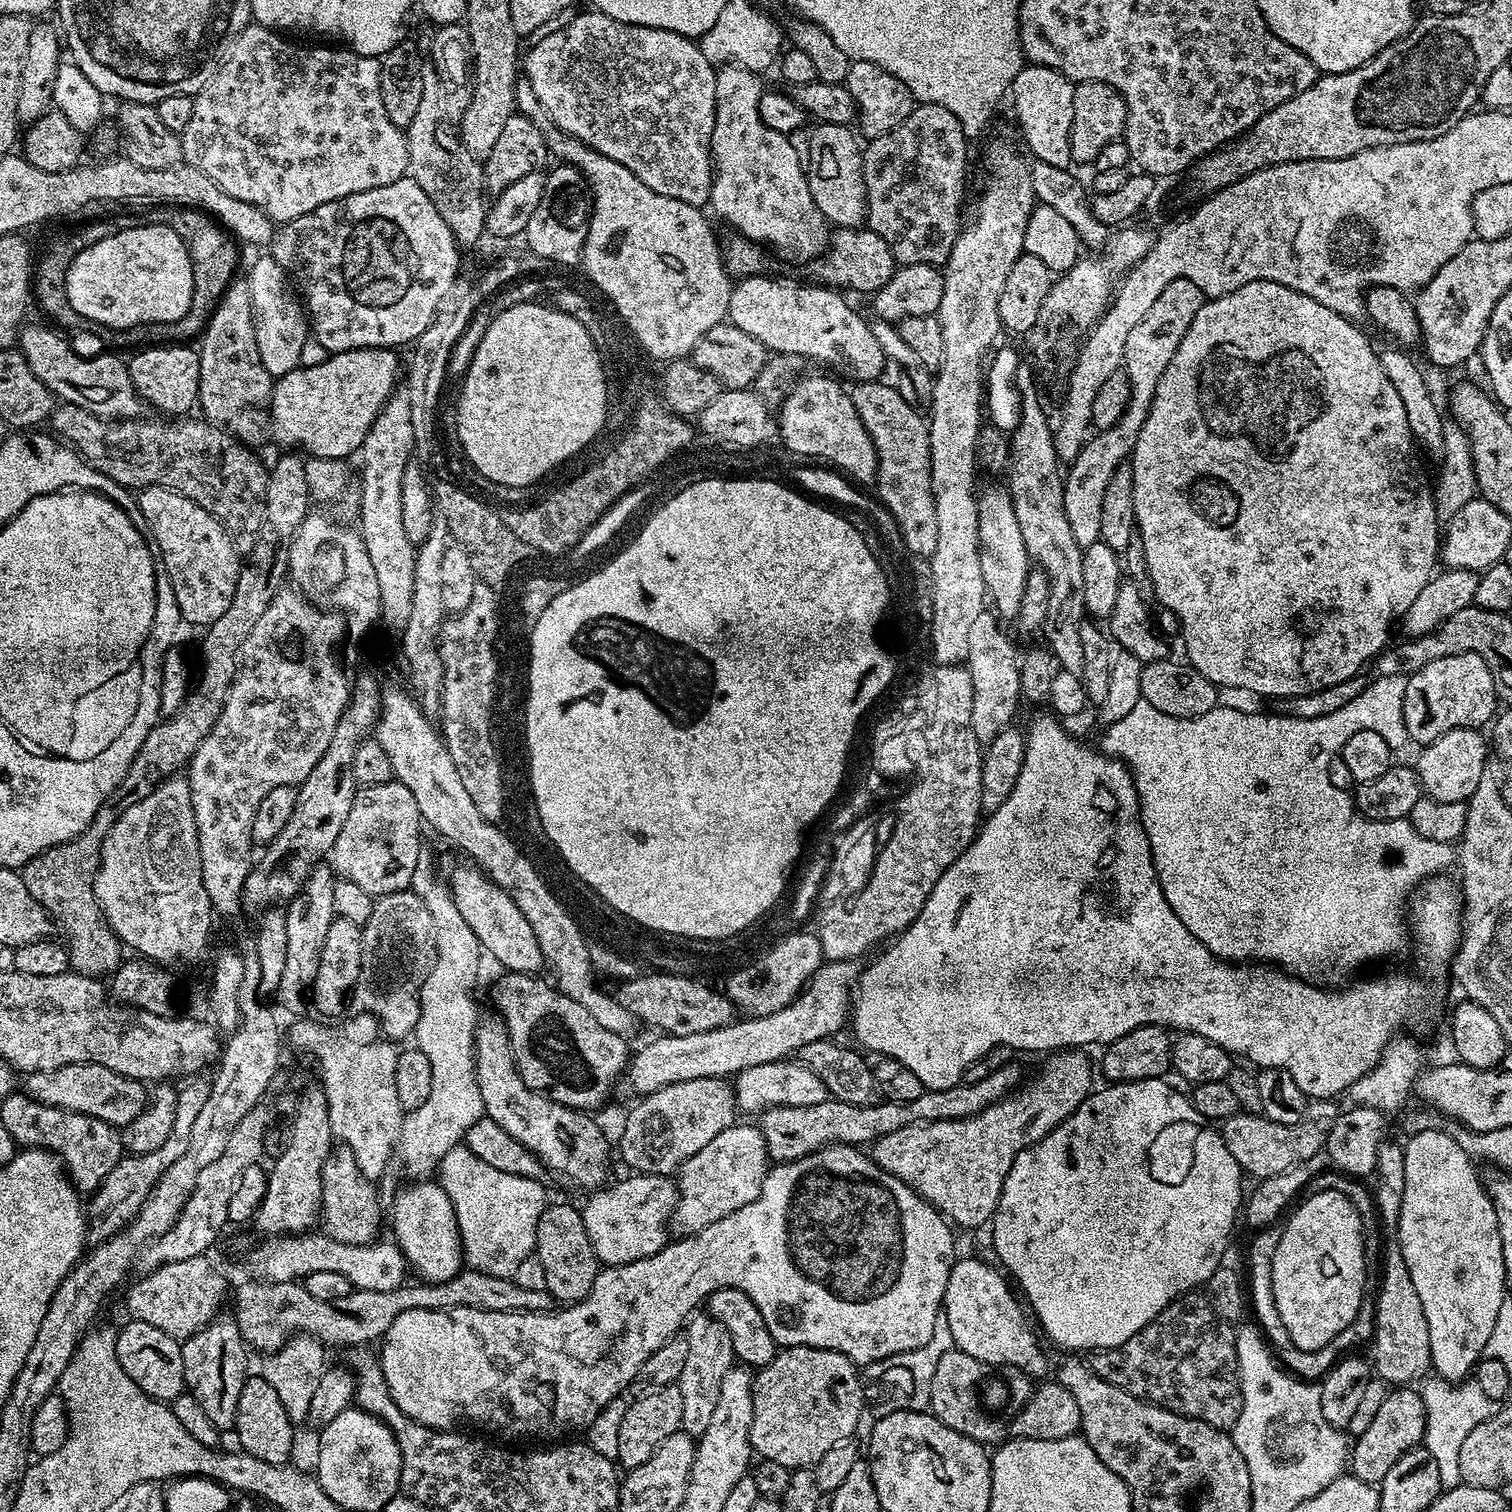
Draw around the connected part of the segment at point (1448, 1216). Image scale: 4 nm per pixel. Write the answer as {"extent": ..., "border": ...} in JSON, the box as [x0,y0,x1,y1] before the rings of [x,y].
{"extent":[1394,1128,1509,1382],"border":[[[1424,1128],[1421,1132],[1416,1132],[1409,1138],[1408,1144],[1403,1145],[1404,1161],[1406,1162],[1406,1190],[1402,1190],[1402,1210],[1396,1223],[1394,1232],[1398,1234],[1398,1243],[1402,1258],[1406,1258],[1406,1270],[1410,1270],[1410,1279],[1414,1282],[1414,1290],[1418,1290],[1418,1302],[1422,1302],[1422,1310],[1426,1314],[1426,1330],[1430,1332],[1430,1358],[1435,1375],[1441,1380],[1451,1380],[1453,1382],[1463,1382],[1469,1379],[1470,1373],[1475,1369],[1477,1360],[1484,1355],[1486,1341],[1490,1339],[1490,1333],[1494,1322],[1498,1318],[1498,1310],[1502,1302],[1506,1299],[1504,1287],[1509,1283],[1504,1269],[1504,1259],[1502,1258],[1502,1238],[1498,1230],[1498,1214],[1494,1210],[1492,1200],[1488,1197],[1488,1189],[1485,1181],[1480,1180],[1476,1173],[1477,1165],[1473,1157],[1468,1155],[1463,1143],[1456,1140],[1448,1132],[1439,1132],[1436,1128]]]}

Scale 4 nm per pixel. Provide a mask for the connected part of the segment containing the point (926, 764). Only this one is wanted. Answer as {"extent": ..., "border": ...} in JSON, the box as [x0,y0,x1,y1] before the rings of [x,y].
{"extent":[814,664,984,961],"border":[[[941,664],[936,666],[936,680],[932,683],[933,696],[922,702],[922,722],[916,726],[916,742],[914,744],[913,757],[920,760],[920,773],[911,781],[912,789],[904,796],[904,801],[900,804],[900,813],[896,816],[896,825],[892,828],[892,833],[888,836],[888,841],[883,841],[882,847],[877,851],[876,861],[874,862],[874,870],[870,874],[870,878],[866,882],[866,886],[862,890],[858,890],[858,894],[854,894],[854,898],[850,899],[847,894],[840,891],[833,891],[833,896],[828,900],[828,912],[817,911],[814,916],[816,925],[814,931],[820,938],[820,945],[824,951],[825,961],[834,960],[850,960],[855,961],[863,952],[868,952],[875,946],[879,940],[887,941],[889,938],[895,938],[909,928],[914,922],[914,918],[918,918],[918,914],[922,910],[922,906],[926,906],[926,898],[930,898],[930,890],[934,890],[934,882],[938,882],[938,878],[942,878],[944,871],[948,869],[952,863],[959,858],[965,848],[972,845],[976,839],[978,825],[982,820],[980,811],[980,799],[982,798],[982,762],[984,754],[979,738],[974,734],[974,726],[970,722],[970,710],[974,706],[974,686],[972,679],[968,673],[967,667],[958,664]]]}

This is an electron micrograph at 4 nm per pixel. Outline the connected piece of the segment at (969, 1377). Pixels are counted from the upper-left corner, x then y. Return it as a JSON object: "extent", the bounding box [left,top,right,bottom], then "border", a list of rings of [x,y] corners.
{"extent":[930,1350,1005,1446],"border":[[[959,1350],[942,1354],[942,1358],[938,1358],[938,1367],[934,1370],[934,1382],[930,1386],[930,1411],[943,1424],[950,1426],[950,1430],[958,1430],[958,1434],[977,1440],[982,1445],[996,1446],[1005,1436],[996,1432],[996,1424],[984,1424],[980,1408],[976,1408],[976,1380],[985,1380],[984,1370],[985,1365],[976,1356]]]}

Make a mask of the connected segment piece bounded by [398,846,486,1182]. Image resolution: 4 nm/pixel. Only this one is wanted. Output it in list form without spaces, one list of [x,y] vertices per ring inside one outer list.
[[[428,846],[421,847],[418,854],[418,862],[414,869],[414,878],[410,885],[411,892],[426,904],[433,925],[436,927],[437,956],[433,969],[430,970],[420,994],[420,1017],[417,1020],[414,1031],[414,1044],[430,1058],[430,1071],[434,1078],[430,1086],[430,1095],[418,1110],[407,1113],[402,1122],[402,1130],[398,1141],[398,1160],[404,1167],[404,1172],[409,1181],[416,1182],[439,1169],[442,1158],[451,1148],[457,1147],[463,1141],[464,1135],[474,1126],[474,1122],[485,1119],[484,1103],[482,1102],[482,1090],[478,1090],[478,1078],[476,1077],[476,1000],[472,997],[472,991],[476,988],[476,975],[480,972],[480,956],[482,949],[474,931],[466,924],[466,921],[458,912],[458,907],[449,895],[449,889],[436,885],[432,877],[432,852]]]

